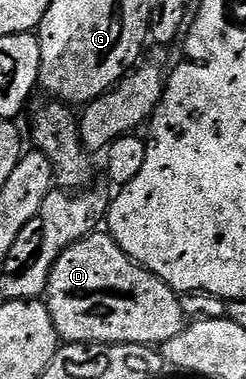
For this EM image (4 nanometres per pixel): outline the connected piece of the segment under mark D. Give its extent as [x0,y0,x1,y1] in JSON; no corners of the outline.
[43,230,187,343]

